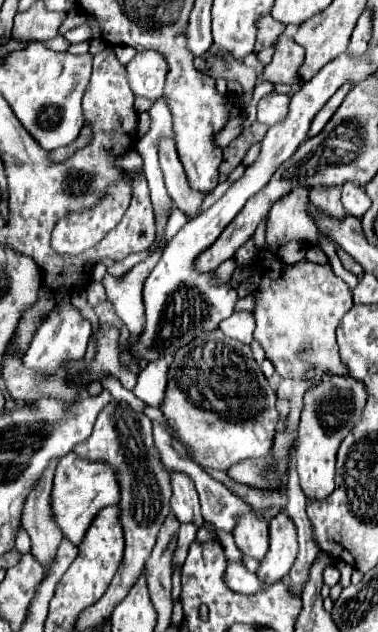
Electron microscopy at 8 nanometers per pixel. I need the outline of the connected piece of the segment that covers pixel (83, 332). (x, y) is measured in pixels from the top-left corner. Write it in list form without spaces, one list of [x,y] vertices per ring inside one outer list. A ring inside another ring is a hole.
[[[60,296],[56,298],[56,302],[62,302],[52,314],[50,318],[38,328],[36,336],[32,338],[30,342],[30,348],[28,352],[24,354],[22,358],[22,364],[26,368],[32,368],[32,370],[38,370],[42,372],[46,378],[54,376],[60,368],[64,368],[68,362],[76,362],[76,360],[82,360],[84,354],[86,354],[86,344],[88,344],[88,338],[92,334],[92,328],[90,328],[90,322],[82,318],[82,314],[70,304],[68,296]]]

